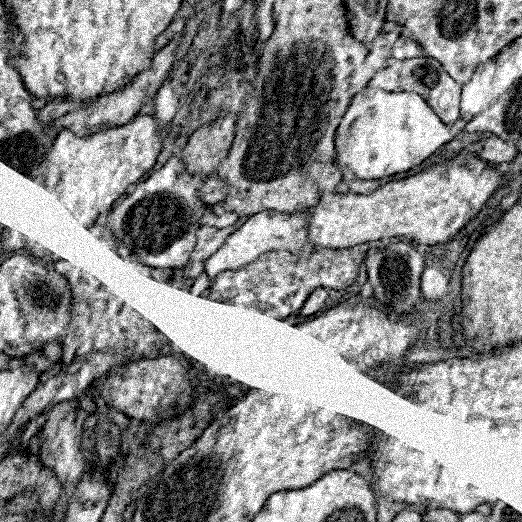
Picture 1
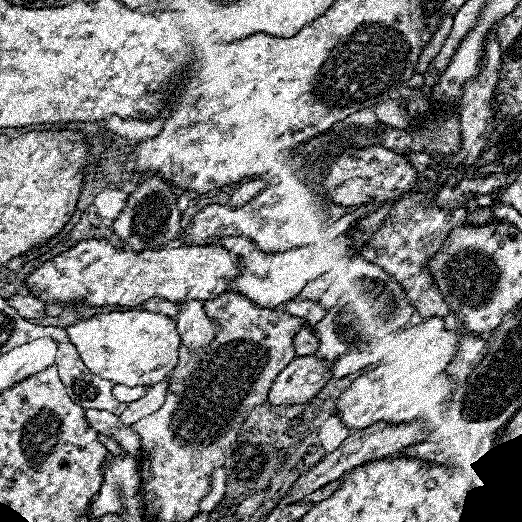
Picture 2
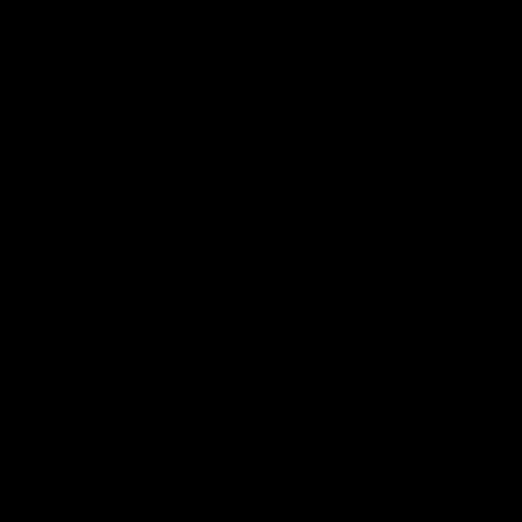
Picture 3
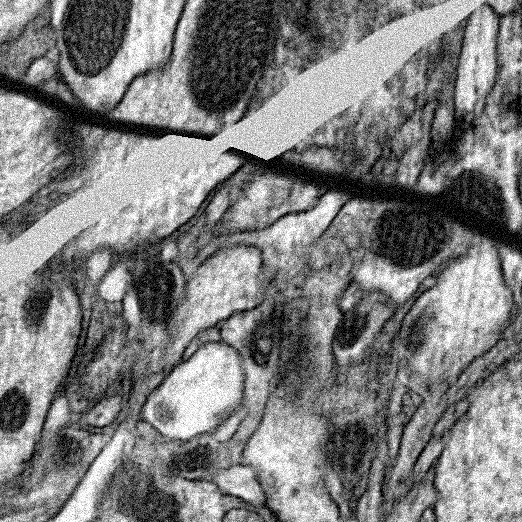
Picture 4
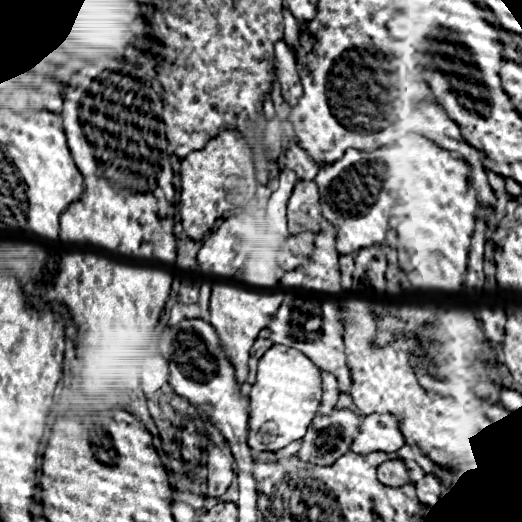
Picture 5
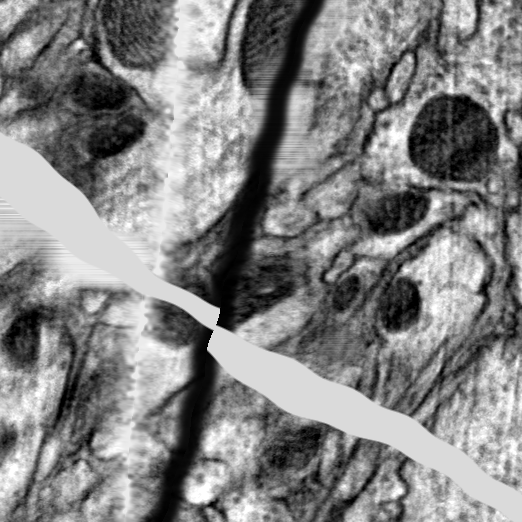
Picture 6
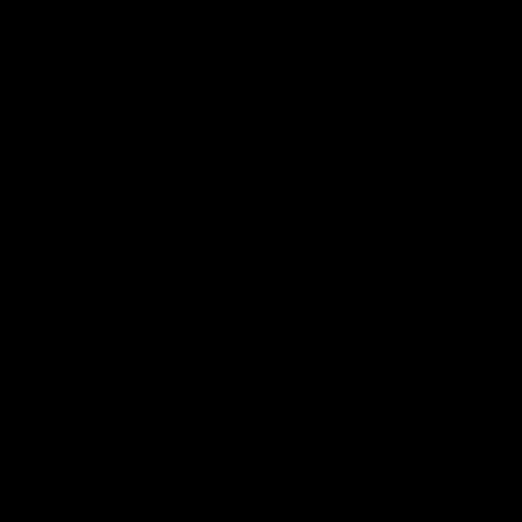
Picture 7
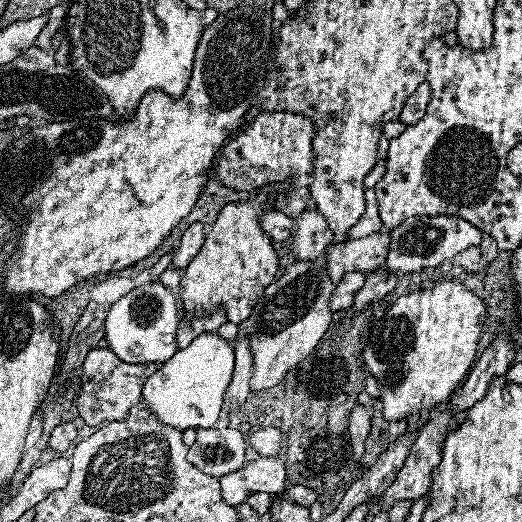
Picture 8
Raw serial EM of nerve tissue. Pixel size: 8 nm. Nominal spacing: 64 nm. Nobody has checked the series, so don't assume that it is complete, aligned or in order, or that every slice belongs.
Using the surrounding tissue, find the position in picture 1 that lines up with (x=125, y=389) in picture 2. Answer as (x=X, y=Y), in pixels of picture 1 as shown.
(x=382, y=88)

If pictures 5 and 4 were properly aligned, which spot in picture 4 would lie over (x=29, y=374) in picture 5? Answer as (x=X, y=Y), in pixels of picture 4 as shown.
(x=2, y=183)

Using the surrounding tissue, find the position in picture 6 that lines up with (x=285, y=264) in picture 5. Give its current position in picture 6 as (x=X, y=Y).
(x=270, y=232)

